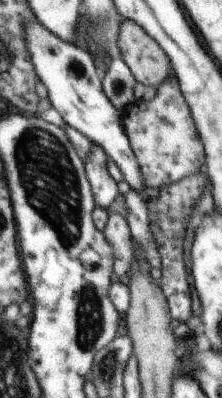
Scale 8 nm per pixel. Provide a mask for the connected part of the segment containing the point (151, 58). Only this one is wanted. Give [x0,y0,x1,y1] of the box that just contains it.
[117,19,171,87]

